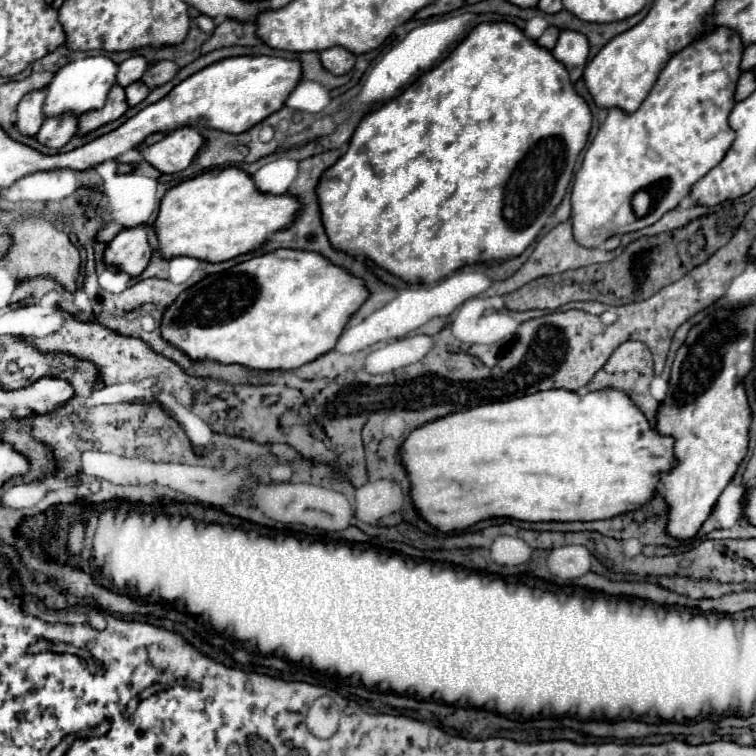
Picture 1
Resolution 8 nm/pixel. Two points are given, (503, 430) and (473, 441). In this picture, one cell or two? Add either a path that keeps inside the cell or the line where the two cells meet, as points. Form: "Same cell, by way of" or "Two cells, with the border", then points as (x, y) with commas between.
Same cell, by way of (487, 431)

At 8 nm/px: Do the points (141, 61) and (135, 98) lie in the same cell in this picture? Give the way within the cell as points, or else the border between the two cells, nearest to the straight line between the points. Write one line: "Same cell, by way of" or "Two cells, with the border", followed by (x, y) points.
Two cells, with the border (125, 88), (127, 88), (129, 84), (137, 82), (137, 80), (141, 79)

